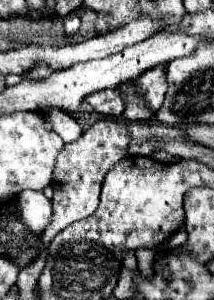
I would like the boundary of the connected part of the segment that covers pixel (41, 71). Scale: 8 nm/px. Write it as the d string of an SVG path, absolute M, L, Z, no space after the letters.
M35 64L27 74L23 74L23 78L27 78L27 80L43 80L43 78L49 78L51 72L55 72L51 66Z

